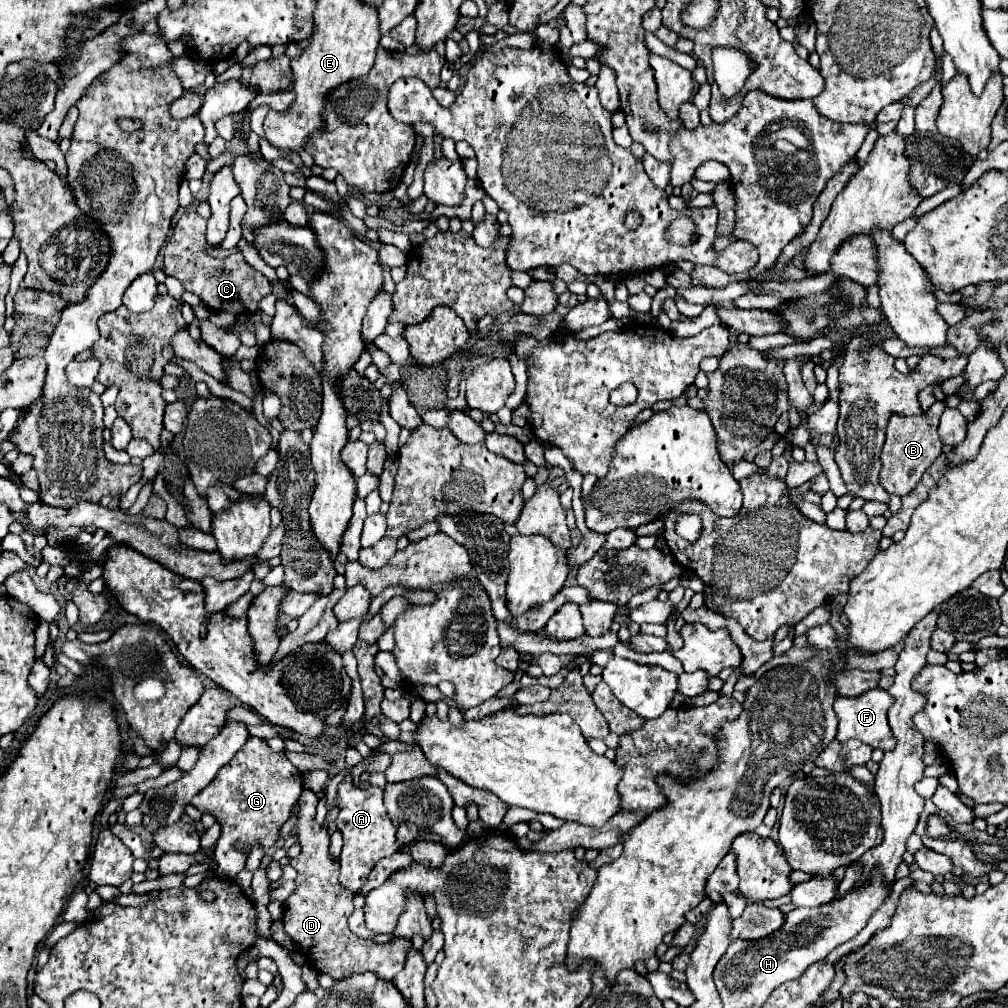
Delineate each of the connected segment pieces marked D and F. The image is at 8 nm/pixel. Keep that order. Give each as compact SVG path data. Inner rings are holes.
M303 788L298 801L297 837L303 847L295 859L289 863L297 869L295 891L285 901L283 925L287 935L297 941L297 951L305 957L305 961L317 971L327 973L335 981L343 981L355 973L375 973L381 979L393 981L393 977L405 967L407 953L411 949L411 941L395 939L393 943L373 943L351 933L347 925L347 917L353 913L353 893L339 883L339 861L329 853L329 831L323 825L313 821L318 805L318 798L309 789Z
M871 689L859 697L837 697L833 703L833 709L839 719L837 727L837 741L849 741L849 739L859 739L861 743L871 745L873 749L883 749L889 751L895 747L895 737L891 735L891 727L887 721L887 709L891 707L893 697L885 689Z

